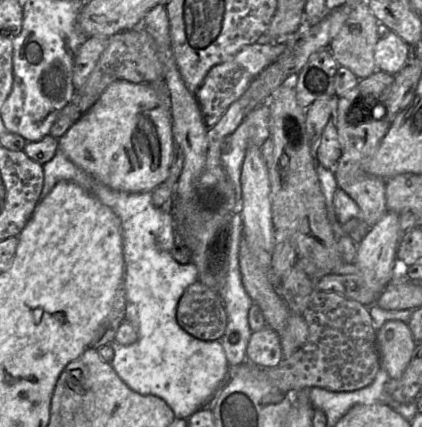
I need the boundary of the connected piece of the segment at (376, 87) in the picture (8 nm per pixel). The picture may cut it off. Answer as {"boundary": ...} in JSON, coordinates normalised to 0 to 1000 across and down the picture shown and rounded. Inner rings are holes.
{"boundary":[[[893,164],[870,183],[853,185],[846,201],[851,220],[829,255],[832,265],[841,251],[848,251],[851,276],[839,281],[827,276],[827,286],[851,288],[858,276],[872,281],[886,272],[886,265],[903,265],[912,255],[912,241],[922,227],[934,185],[934,176],[903,164]]]}

